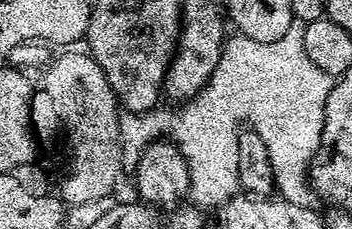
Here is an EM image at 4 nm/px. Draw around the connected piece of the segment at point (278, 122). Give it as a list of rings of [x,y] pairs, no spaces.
[[[294,21],[287,32],[274,42],[260,42],[250,38],[233,36],[221,49],[219,64],[215,64],[215,72],[207,80],[207,84],[195,97],[188,99],[168,114],[162,108],[154,109],[147,114],[122,113],[118,120],[120,143],[123,146],[125,166],[137,169],[141,154],[152,142],[167,135],[168,141],[177,147],[184,156],[189,169],[189,198],[198,207],[212,206],[218,208],[239,190],[239,144],[237,135],[244,126],[252,128],[259,136],[263,136],[263,144],[267,144],[267,156],[273,169],[273,184],[276,193],[288,202],[308,206],[311,202],[311,183],[309,181],[309,165],[317,155],[321,143],[321,133],[325,123],[325,105],[329,93],[333,91],[334,75],[323,72],[311,61],[311,56],[303,48],[303,32],[305,23]]]

